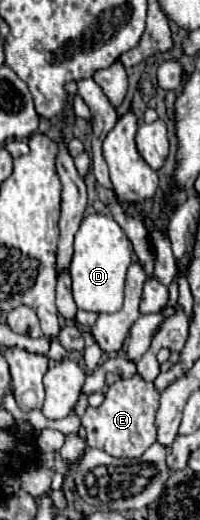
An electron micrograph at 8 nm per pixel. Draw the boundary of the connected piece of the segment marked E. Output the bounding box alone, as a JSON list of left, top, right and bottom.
[81,375,159,457]

